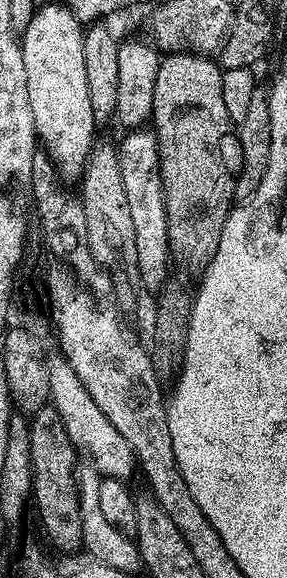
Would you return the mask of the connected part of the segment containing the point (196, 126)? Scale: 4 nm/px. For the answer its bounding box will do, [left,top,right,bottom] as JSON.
[150,51,240,276]

